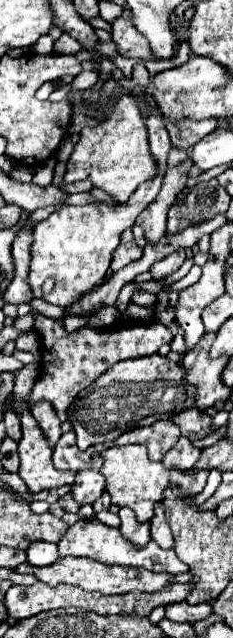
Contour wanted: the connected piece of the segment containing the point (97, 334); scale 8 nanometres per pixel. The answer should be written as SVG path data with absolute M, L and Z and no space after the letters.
M36 314L34 330L42 334L44 352L42 352L42 370L40 378L36 380L32 394L26 398L28 402L34 400L50 400L58 412L58 418L64 422L68 418L68 408L72 400L88 388L96 378L100 378L112 364L126 360L126 358L142 358L156 354L160 346L172 342L170 328L152 322L152 324L134 324L126 328L108 328L108 330L92 330L92 328L80 328L78 332L68 334L62 324L58 324L52 318L46 318L42 314Z

